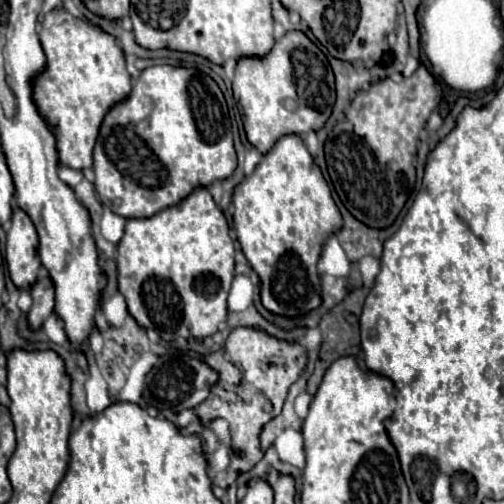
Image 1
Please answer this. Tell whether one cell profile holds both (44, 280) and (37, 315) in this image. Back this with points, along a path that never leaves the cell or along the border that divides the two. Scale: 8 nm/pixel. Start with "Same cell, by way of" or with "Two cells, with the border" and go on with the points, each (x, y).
Same cell, by way of (36, 303)

